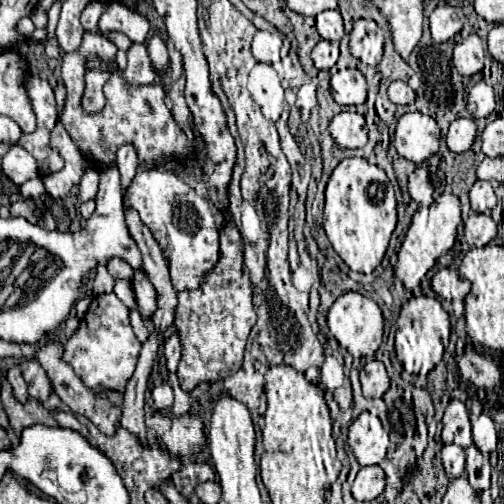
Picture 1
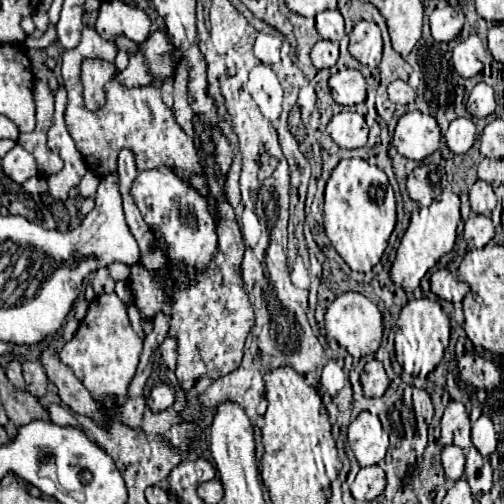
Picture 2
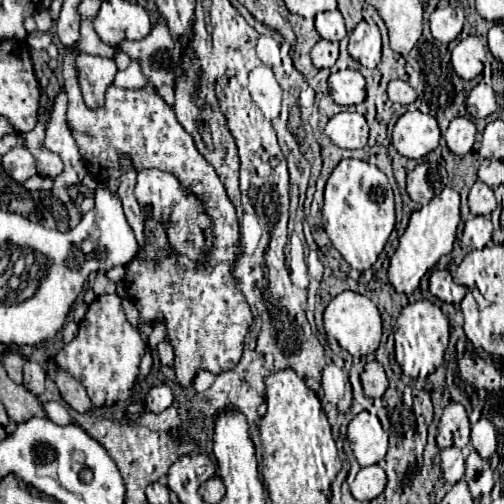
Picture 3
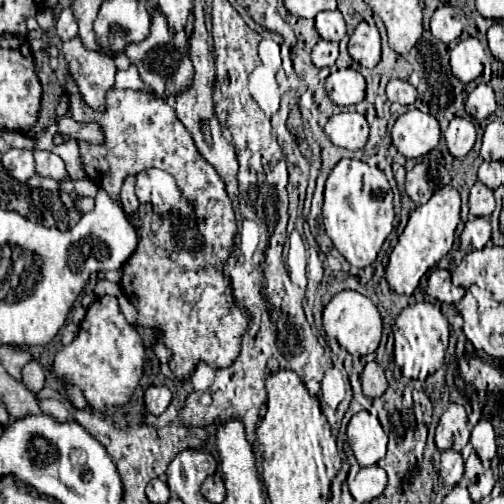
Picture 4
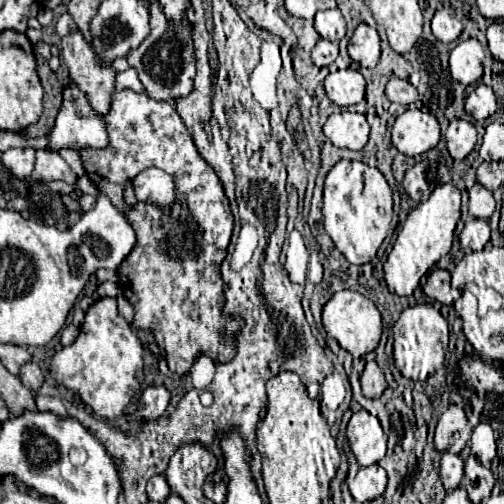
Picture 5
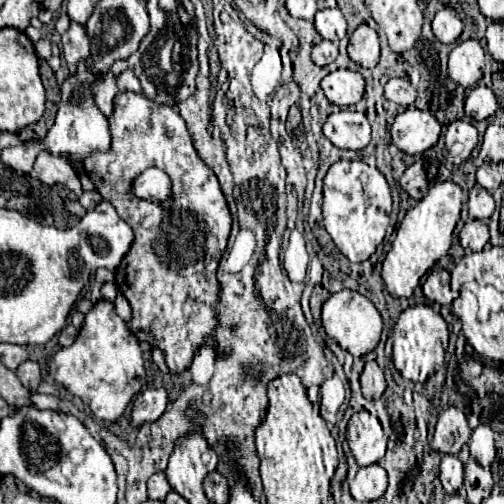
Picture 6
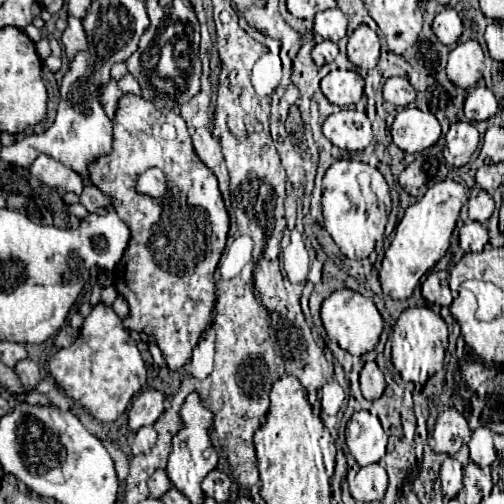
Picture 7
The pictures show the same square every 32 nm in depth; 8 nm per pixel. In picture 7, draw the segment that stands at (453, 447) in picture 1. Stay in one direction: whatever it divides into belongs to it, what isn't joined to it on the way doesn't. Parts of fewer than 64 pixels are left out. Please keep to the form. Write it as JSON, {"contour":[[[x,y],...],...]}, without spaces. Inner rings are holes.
{"contour":[[[452,456],[444,458],[442,468],[440,468],[440,482],[442,482],[442,490],[448,498],[460,494],[460,490],[462,490],[462,464],[456,458],[452,458]]]}

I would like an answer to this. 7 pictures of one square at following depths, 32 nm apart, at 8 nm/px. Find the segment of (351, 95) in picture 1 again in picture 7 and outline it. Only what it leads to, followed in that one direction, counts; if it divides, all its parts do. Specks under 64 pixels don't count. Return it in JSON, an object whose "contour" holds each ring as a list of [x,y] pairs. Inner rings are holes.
{"contour":[[[332,70],[322,78],[322,92],[330,104],[350,106],[364,94],[364,80],[354,70]]]}

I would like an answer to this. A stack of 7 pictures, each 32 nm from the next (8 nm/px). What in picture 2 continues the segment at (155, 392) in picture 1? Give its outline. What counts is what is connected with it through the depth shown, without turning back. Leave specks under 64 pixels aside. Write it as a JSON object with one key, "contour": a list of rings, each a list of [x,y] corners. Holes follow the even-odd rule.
{"contour":[[[158,384],[150,392],[150,408],[152,412],[162,412],[174,404],[174,392],[168,384]]]}

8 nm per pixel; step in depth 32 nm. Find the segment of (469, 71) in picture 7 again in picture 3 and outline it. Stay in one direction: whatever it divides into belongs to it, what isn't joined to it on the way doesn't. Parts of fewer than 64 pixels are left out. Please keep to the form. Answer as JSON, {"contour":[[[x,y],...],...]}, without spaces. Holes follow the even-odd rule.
{"contour":[[[468,36],[466,40],[460,40],[456,48],[452,50],[452,68],[464,80],[472,80],[478,75],[482,76],[484,64],[490,67],[494,60],[489,53],[486,38]]]}

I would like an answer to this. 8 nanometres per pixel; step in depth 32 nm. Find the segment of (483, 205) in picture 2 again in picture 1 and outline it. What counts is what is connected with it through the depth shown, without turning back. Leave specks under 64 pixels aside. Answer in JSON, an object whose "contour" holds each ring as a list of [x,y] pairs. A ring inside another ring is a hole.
{"contour":[[[476,180],[470,188],[470,204],[474,212],[488,212],[496,206],[496,194],[492,186],[484,180]]]}

